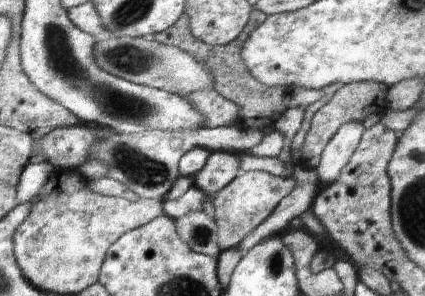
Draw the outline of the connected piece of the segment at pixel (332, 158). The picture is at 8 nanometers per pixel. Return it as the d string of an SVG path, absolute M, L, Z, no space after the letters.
M358 121L338 127L330 142L321 152L320 162L315 168L321 186L329 185L338 178L340 171L346 166L354 149L361 141L364 131L364 125Z

